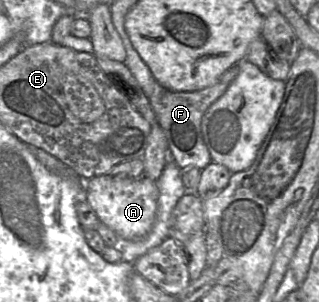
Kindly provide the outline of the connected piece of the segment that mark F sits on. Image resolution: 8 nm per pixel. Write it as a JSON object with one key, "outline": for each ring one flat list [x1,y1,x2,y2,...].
{"outline":[[234,64,212,86,191,92,170,91,156,82,152,94,148,97,149,103,168,140,172,159,180,169,196,167,202,170,211,163,211,155,201,131,202,118,208,108,225,93,238,73,239,64]]}

